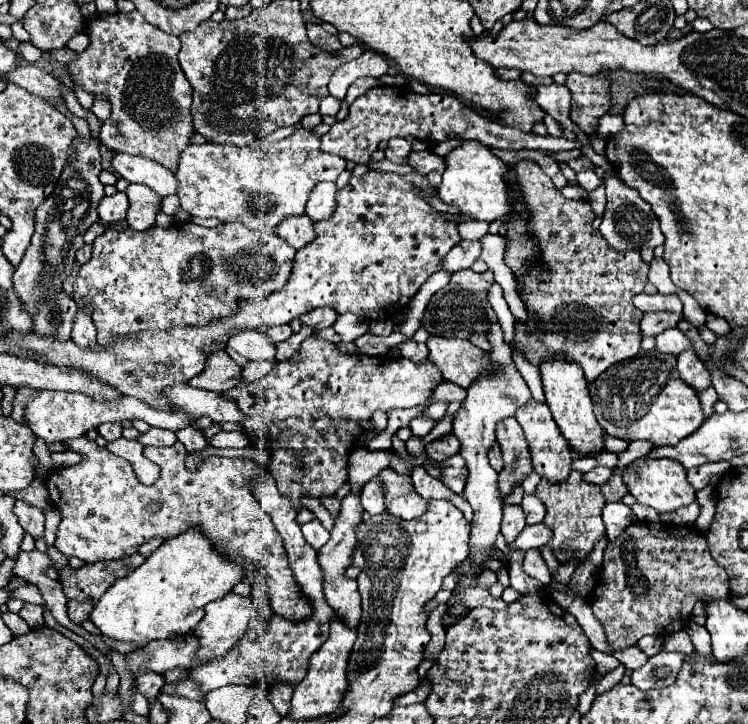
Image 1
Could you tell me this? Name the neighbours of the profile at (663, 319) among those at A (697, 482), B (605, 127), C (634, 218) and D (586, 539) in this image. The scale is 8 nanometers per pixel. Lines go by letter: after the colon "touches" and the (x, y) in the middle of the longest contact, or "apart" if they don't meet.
A: apart
B: apart
C: apart
D: apart

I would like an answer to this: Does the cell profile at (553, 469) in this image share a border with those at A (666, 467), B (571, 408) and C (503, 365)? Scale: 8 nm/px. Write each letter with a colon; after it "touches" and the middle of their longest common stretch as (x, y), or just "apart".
A: apart
B: touches (558, 429)
C: touches (521, 406)

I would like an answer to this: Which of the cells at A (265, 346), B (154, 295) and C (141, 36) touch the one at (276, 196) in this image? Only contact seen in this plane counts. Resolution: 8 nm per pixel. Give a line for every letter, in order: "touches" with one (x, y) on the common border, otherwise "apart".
A: apart
B: touches (246, 225)
C: touches (179, 156)

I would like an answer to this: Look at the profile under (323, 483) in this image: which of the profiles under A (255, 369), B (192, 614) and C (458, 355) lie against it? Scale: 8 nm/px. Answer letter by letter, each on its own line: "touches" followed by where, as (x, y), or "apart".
A: touches (258, 378)
B: apart
C: touches (436, 368)

